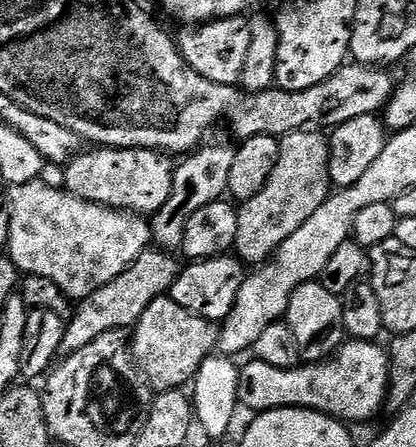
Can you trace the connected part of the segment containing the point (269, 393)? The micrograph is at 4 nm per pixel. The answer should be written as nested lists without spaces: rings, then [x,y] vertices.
[[[354,339],[348,340],[338,351],[335,356],[322,363],[303,363],[298,368],[282,369],[281,367],[270,366],[258,359],[251,359],[251,362],[246,366],[245,364],[239,370],[239,403],[245,410],[252,409],[252,414],[258,415],[260,413],[268,413],[270,409],[316,409],[318,413],[324,413],[330,417],[336,417],[338,421],[344,423],[352,423],[351,421],[371,421],[379,412],[384,412],[387,403],[387,384],[389,383],[389,371],[391,370],[391,358],[386,348],[382,349],[382,344],[374,341],[356,341]]]

